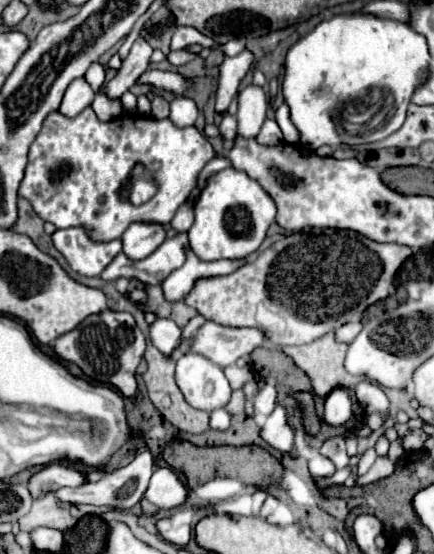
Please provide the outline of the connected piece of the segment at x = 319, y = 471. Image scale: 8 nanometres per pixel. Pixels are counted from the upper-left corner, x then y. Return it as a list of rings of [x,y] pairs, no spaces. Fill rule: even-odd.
[[[317,455],[309,461],[309,471],[313,477],[323,477],[323,475],[333,475],[335,473],[335,465],[325,457],[325,455]]]

